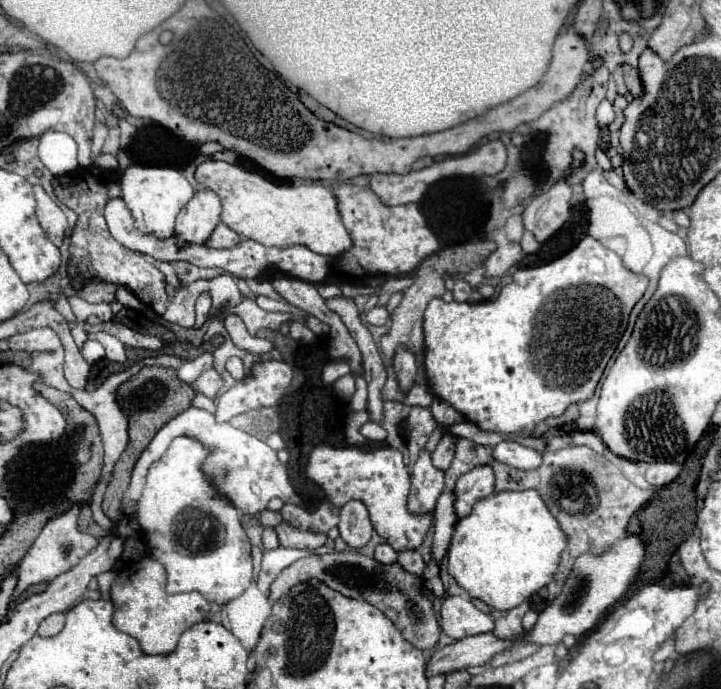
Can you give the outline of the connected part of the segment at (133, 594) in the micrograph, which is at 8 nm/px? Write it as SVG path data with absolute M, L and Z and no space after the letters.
M142 558L126 566L112 584L112 602L116 606L114 626L134 636L146 654L170 654L184 630L204 620L210 610L208 600L198 592L168 594L166 570L152 558Z

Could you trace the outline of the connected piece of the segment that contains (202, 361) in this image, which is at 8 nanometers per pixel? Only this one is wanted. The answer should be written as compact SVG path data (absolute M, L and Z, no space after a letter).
M202 354L194 360L188 360L184 362L180 368L178 368L178 378L186 384L192 384L204 370L210 370L212 368L212 354Z

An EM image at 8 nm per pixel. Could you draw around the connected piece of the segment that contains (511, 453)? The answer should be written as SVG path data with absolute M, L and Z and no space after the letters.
M510 440L496 444L492 448L492 458L502 464L508 464L516 470L532 470L532 468L538 468L542 462L540 452L526 448L518 442L510 442Z

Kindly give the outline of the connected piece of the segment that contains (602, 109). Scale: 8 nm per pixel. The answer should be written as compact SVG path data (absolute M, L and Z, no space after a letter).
M608 100L600 102L598 112L596 112L596 120L598 120L598 126L608 126L614 120L614 108Z

